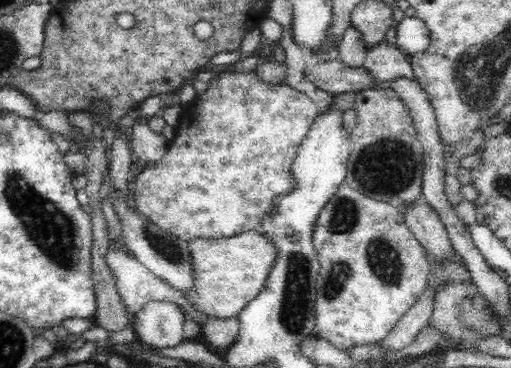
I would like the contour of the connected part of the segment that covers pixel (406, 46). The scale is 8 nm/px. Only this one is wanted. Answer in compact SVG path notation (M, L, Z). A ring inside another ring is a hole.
M405 16L394 30L396 30L396 47L408 58L416 52L424 51L429 45L429 29L418 17Z

